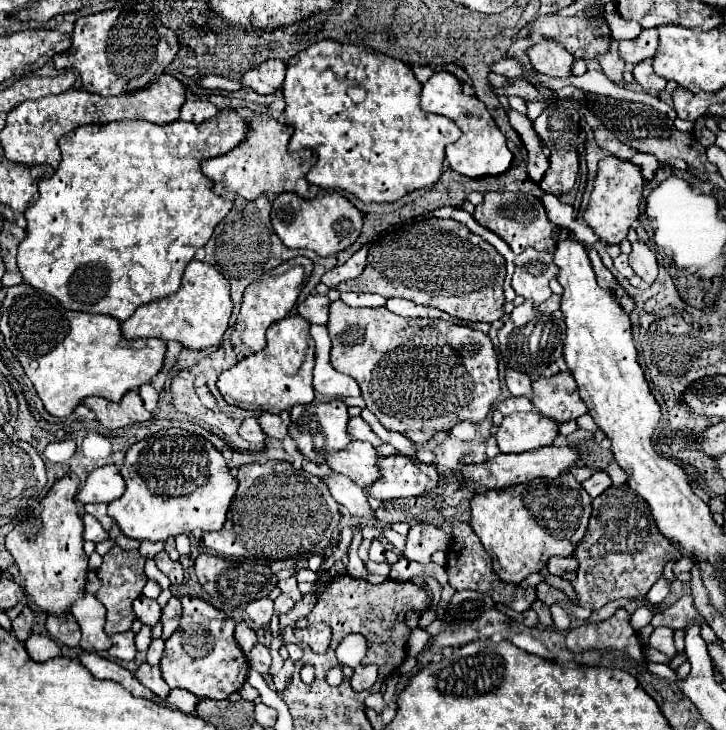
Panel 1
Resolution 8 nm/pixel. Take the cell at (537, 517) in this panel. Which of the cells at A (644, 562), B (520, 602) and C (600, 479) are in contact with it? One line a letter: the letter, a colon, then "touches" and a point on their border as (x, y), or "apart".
A: touches (586, 528)
B: touches (489, 555)
C: touches (586, 491)

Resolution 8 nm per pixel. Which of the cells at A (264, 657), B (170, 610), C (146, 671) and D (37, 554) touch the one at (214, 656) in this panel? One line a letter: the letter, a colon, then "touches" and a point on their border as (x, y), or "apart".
A: touches (247, 661)
B: touches (179, 619)
C: touches (163, 677)
D: apart

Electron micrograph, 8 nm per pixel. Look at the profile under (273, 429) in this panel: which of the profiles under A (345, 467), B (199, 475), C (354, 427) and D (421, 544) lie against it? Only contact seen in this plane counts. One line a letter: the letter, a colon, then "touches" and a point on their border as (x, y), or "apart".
A: apart
B: apart
C: apart
D: apart

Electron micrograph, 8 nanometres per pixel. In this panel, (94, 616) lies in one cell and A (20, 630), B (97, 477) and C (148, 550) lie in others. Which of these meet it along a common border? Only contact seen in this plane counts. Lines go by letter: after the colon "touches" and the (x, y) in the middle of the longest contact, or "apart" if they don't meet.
A: apart
B: apart
C: apart

